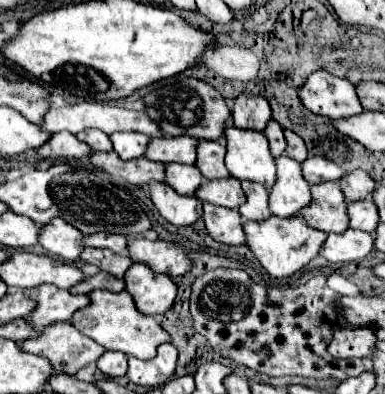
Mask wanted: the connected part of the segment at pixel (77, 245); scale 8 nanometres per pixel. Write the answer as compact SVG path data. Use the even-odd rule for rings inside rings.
M51 219L51 223L45 223L39 233L39 245L51 255L67 261L75 261L81 255L81 241L83 235L63 219Z

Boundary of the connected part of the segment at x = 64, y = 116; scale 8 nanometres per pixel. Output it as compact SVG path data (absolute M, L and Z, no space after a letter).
M85 101L81 105L71 105L71 107L61 107L61 109L51 107L51 111L45 115L45 121L41 123L41 129L49 131L49 133L69 131L73 135L77 135L79 131L85 131L85 129L101 129L107 135L117 133L117 131L137 131L147 137L163 137L159 125L153 123L145 111L129 111L129 109L121 109L115 105L97 103L97 101Z

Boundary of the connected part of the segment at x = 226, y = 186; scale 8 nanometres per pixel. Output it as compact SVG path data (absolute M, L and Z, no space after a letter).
M205 179L203 185L197 191L197 197L201 201L221 205L227 209L237 209L245 203L245 195L241 191L241 181L237 179Z

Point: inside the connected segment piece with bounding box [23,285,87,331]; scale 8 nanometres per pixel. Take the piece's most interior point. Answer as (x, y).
(53, 304)

